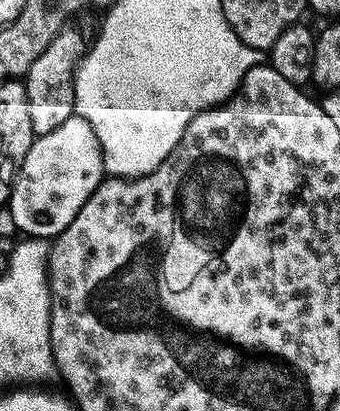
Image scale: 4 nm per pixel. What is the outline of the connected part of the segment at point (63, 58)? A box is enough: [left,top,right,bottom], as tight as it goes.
[23,27,87,135]

